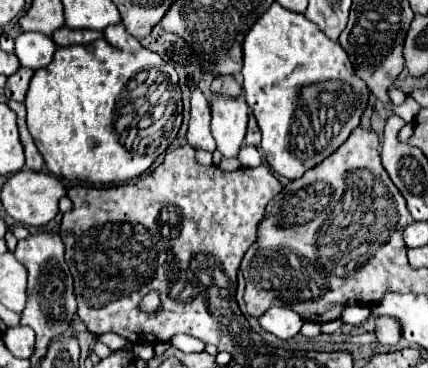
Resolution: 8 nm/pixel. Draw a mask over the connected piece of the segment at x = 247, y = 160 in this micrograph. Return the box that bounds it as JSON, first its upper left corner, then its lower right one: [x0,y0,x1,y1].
[237,144,261,168]

